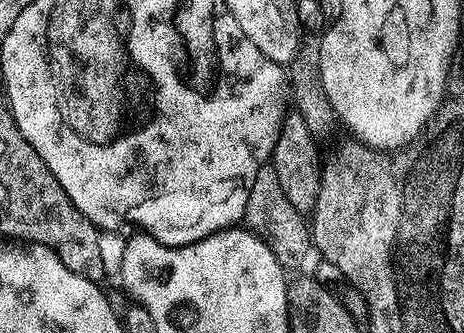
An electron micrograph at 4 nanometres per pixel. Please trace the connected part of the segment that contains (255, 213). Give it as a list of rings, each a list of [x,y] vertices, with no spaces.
[[[265,163],[258,175],[254,175],[254,187],[250,187],[250,199],[246,199],[246,211],[244,212],[243,224],[249,233],[253,233],[278,259],[278,263],[285,270],[296,269],[308,257],[308,249],[313,248],[312,231],[305,214],[299,213],[286,199],[286,191],[282,191],[282,183],[278,183],[278,175],[270,163]]]

